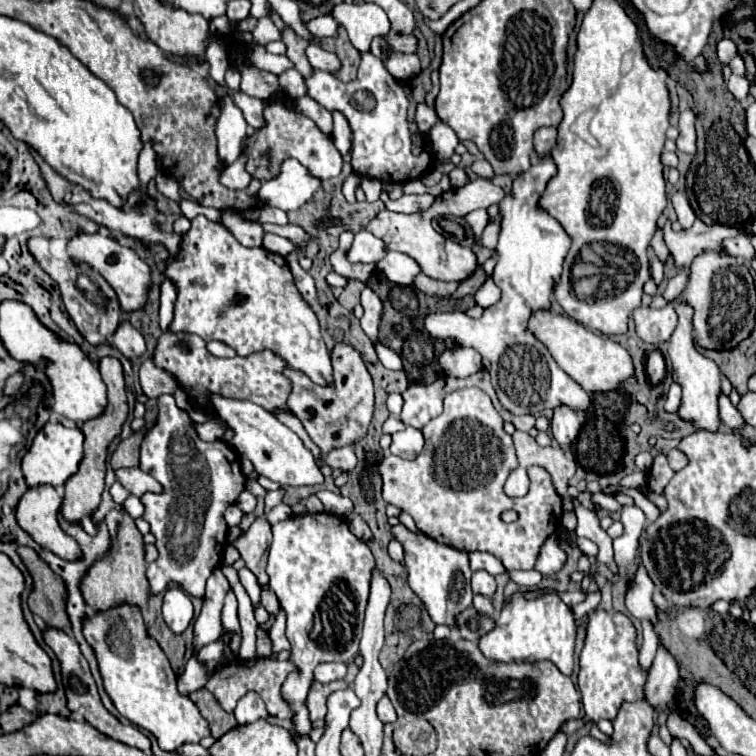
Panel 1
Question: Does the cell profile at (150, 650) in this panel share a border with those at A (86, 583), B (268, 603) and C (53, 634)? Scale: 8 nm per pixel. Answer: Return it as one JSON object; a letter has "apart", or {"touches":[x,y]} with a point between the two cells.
{"A":{"touches":[145,626]},"B":"apart","C":{"touches":[135,726]}}

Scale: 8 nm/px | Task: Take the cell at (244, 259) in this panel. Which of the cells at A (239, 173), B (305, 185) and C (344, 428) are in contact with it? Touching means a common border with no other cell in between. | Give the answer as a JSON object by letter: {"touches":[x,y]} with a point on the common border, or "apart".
{"A":"apart","B":"apart","C":{"touches":[310,377]}}

